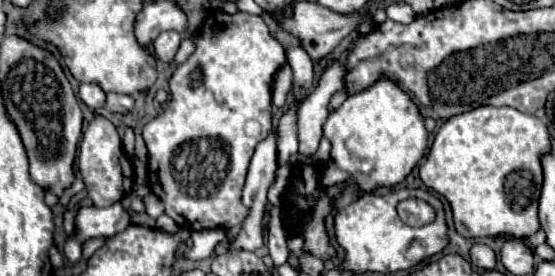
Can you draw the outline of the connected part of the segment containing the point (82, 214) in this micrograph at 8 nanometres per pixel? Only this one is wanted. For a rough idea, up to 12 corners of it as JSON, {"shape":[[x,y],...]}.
{"shape":[[120,202],[80,206],[74,234],[64,244],[68,260],[82,258],[82,244],[116,236],[130,224]]}

